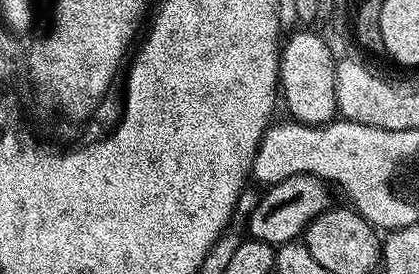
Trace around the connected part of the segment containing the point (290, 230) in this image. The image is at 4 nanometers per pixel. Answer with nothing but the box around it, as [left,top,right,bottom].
[246,175,330,245]

